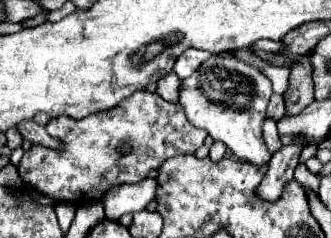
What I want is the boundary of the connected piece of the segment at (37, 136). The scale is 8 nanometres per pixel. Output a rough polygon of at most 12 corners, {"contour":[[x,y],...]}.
{"contour":[[25,121],[17,125],[23,139],[49,149],[63,149],[63,141],[51,137],[45,127]]}

